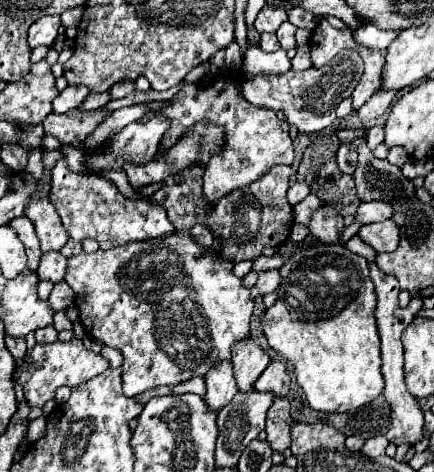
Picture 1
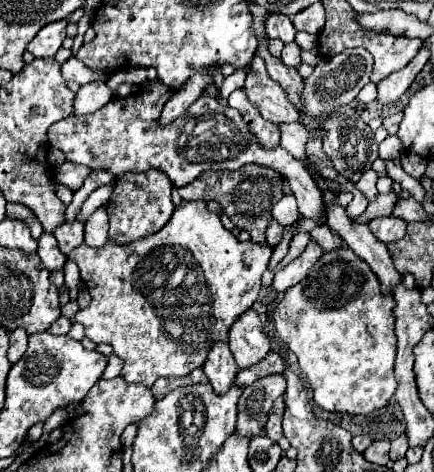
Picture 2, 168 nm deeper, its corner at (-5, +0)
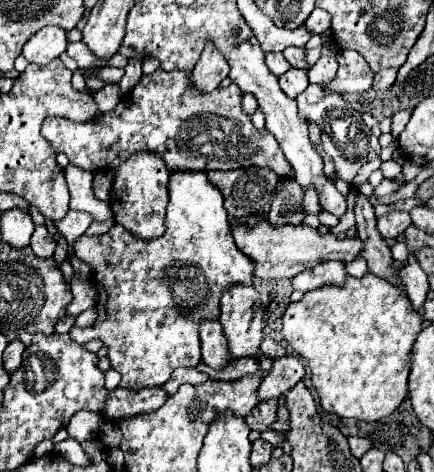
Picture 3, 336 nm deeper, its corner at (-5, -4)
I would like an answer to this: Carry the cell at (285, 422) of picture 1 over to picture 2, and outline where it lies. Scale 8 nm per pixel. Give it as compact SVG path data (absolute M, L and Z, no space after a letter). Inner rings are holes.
M279 397L279 399L273 403L271 415L269 415L267 423L265 423L265 433L267 433L267 437L273 439L273 441L279 441L279 437L283 435L283 431L281 431L283 409L285 409L285 403L283 403L283 397Z

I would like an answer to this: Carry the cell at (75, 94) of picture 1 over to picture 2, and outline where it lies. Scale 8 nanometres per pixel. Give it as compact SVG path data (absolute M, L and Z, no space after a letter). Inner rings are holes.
M95 81L83 85L75 95L75 115L87 115L97 111L99 107L107 105L113 97L113 91L107 87L105 81Z

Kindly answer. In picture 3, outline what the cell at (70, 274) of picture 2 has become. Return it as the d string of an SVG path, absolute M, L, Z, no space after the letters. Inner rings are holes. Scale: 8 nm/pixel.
M73 209L65 215L63 221L57 221L57 223L55 223L55 227L59 229L59 233L65 235L67 243L69 243L69 257L67 257L69 263L71 263L73 253L75 253L75 251L73 251L73 243L87 231L87 227L89 227L91 223L93 223L93 219L91 219L89 213L73 211Z

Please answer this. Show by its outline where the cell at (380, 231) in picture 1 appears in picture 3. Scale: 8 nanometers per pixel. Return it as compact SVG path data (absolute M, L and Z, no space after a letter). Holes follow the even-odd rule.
M389 211L377 219L377 229L383 239L397 239L411 225L411 217L405 211Z

